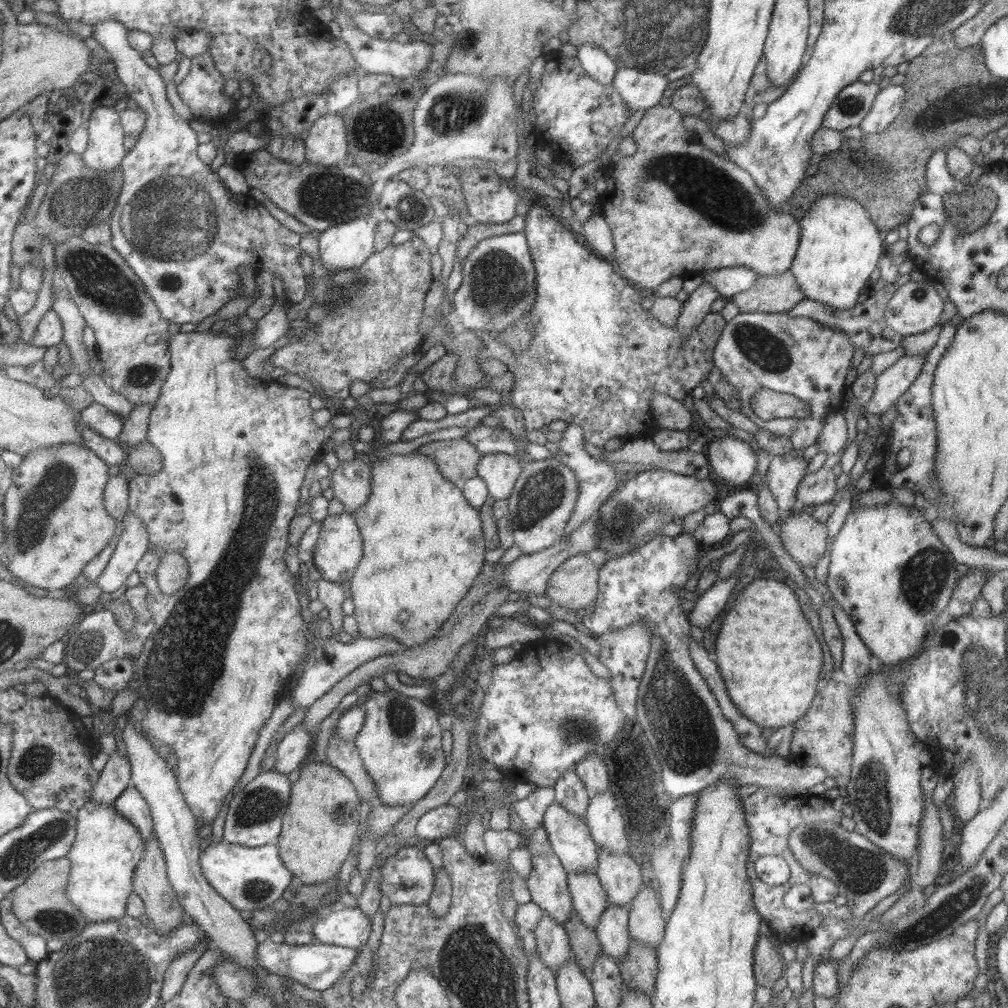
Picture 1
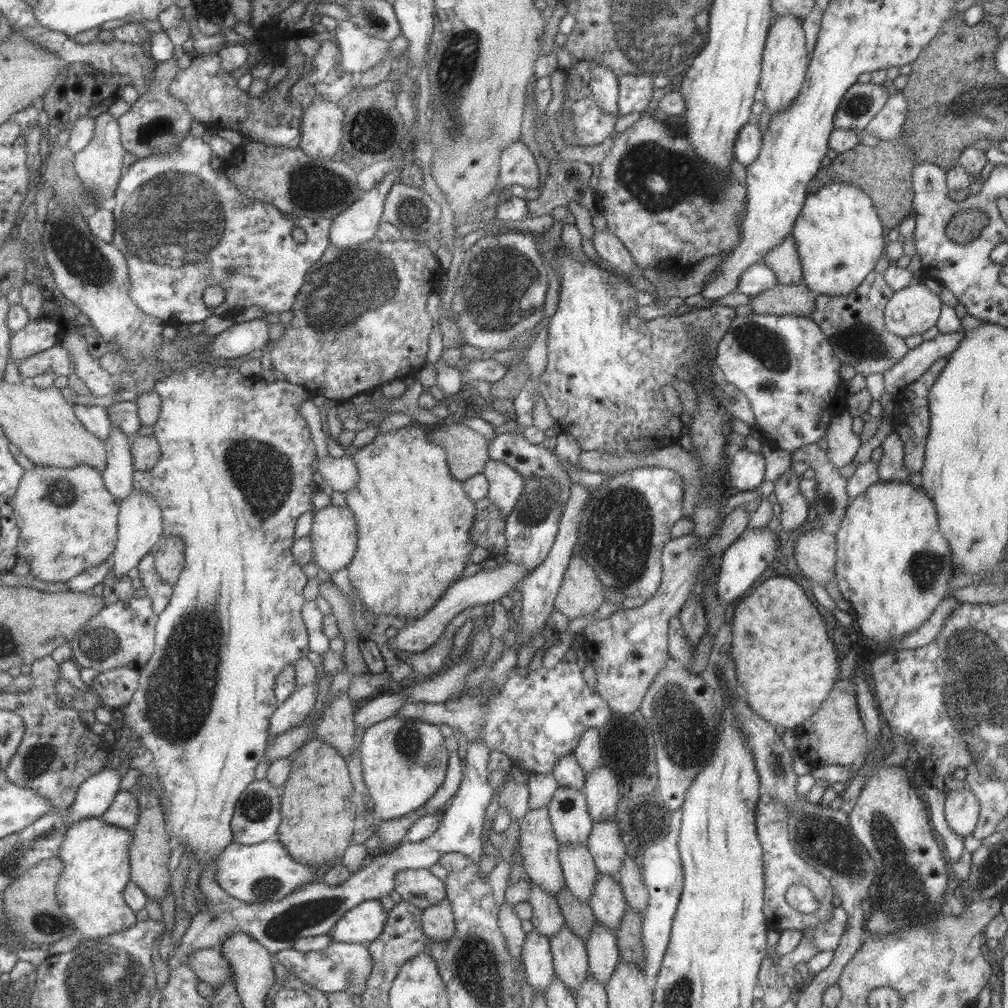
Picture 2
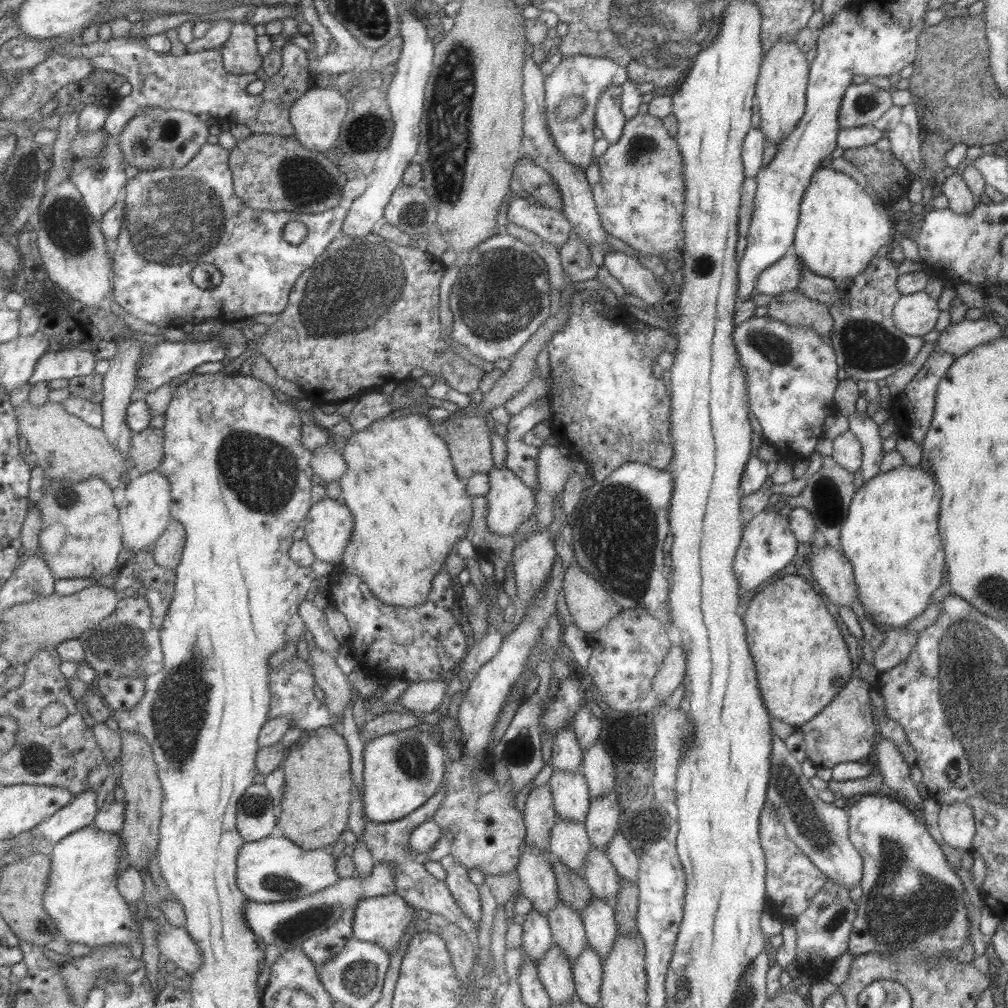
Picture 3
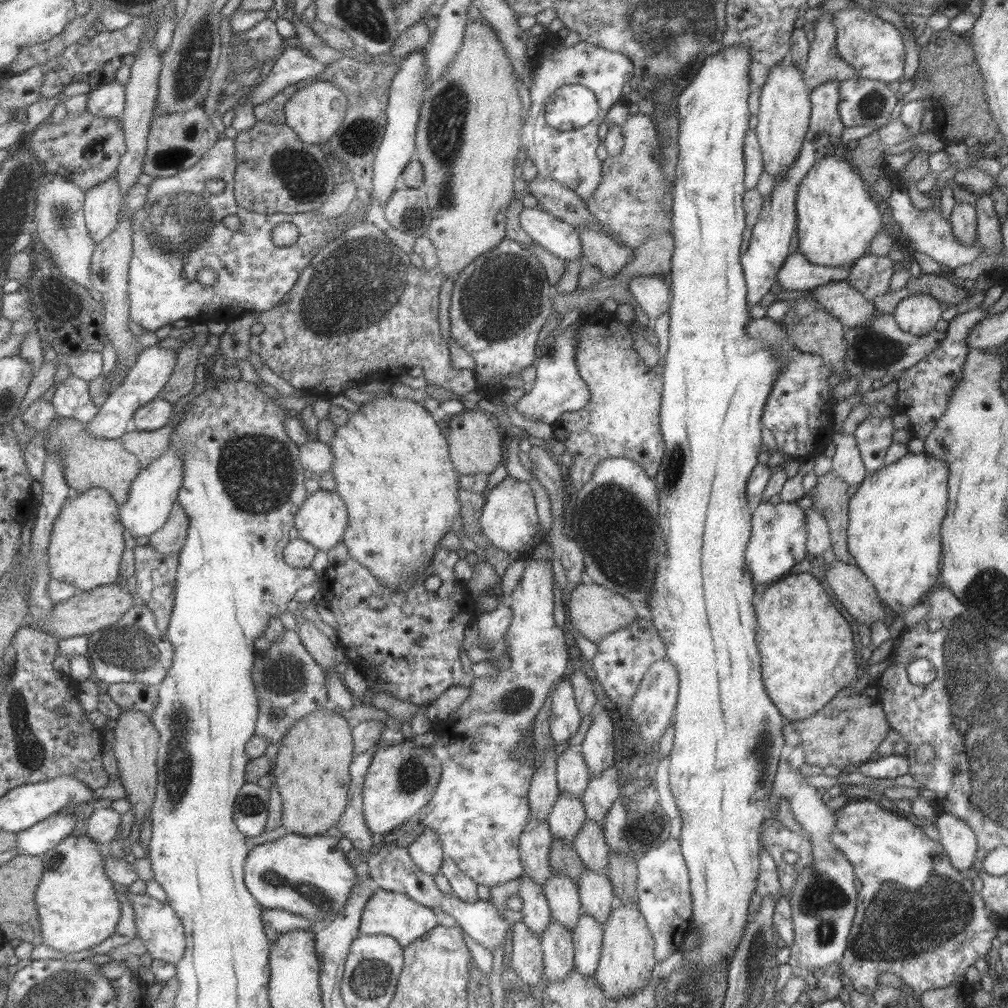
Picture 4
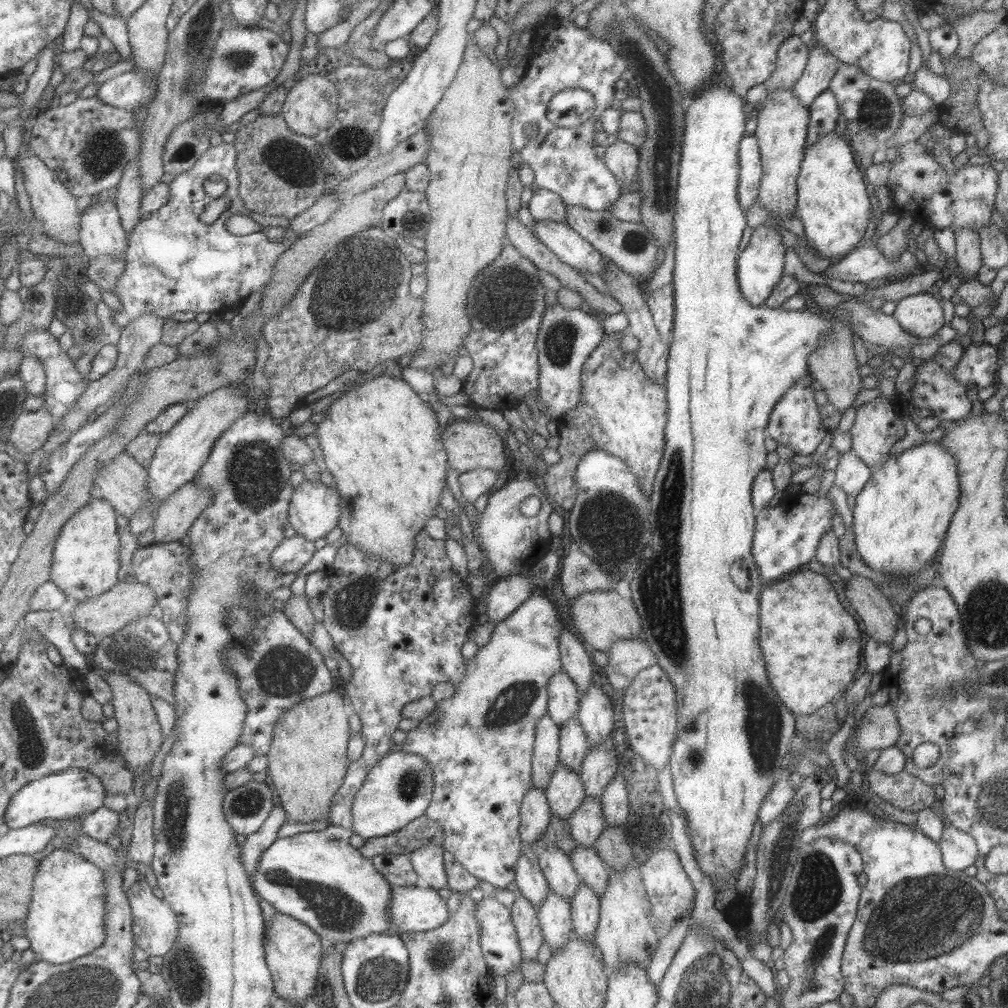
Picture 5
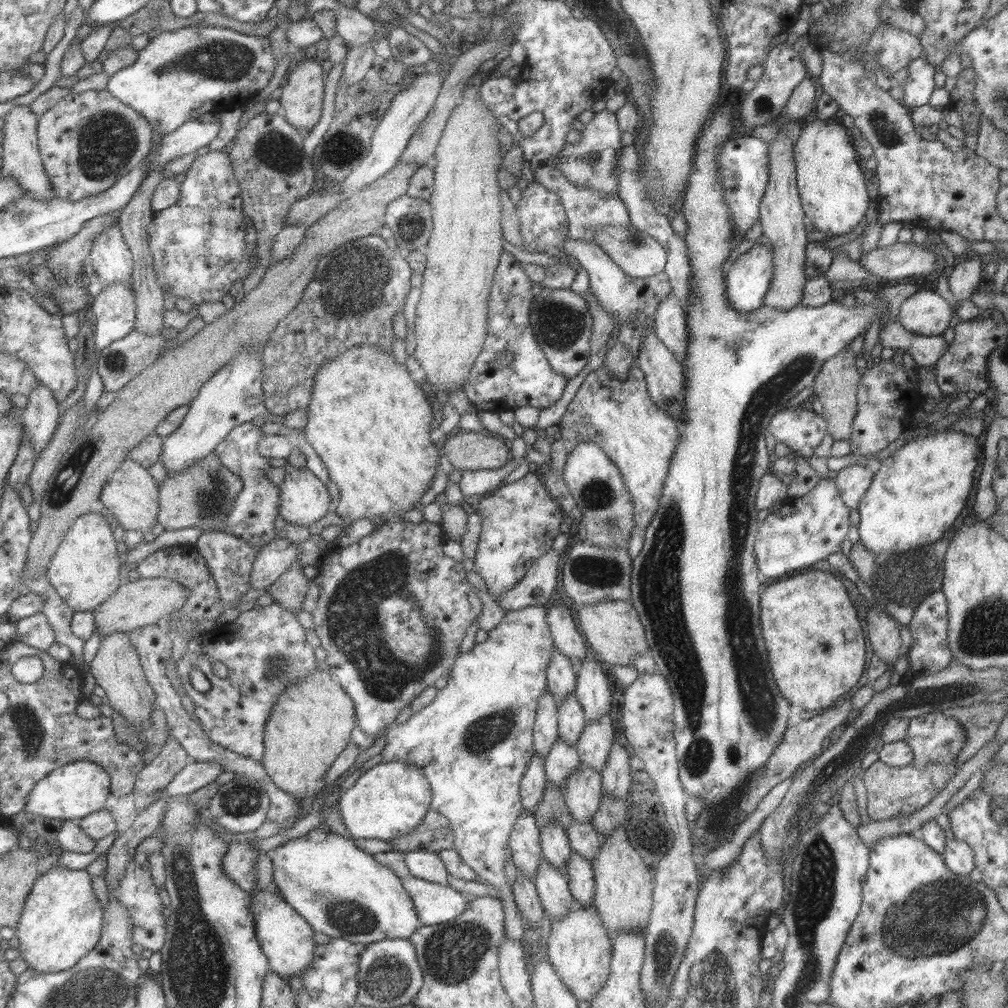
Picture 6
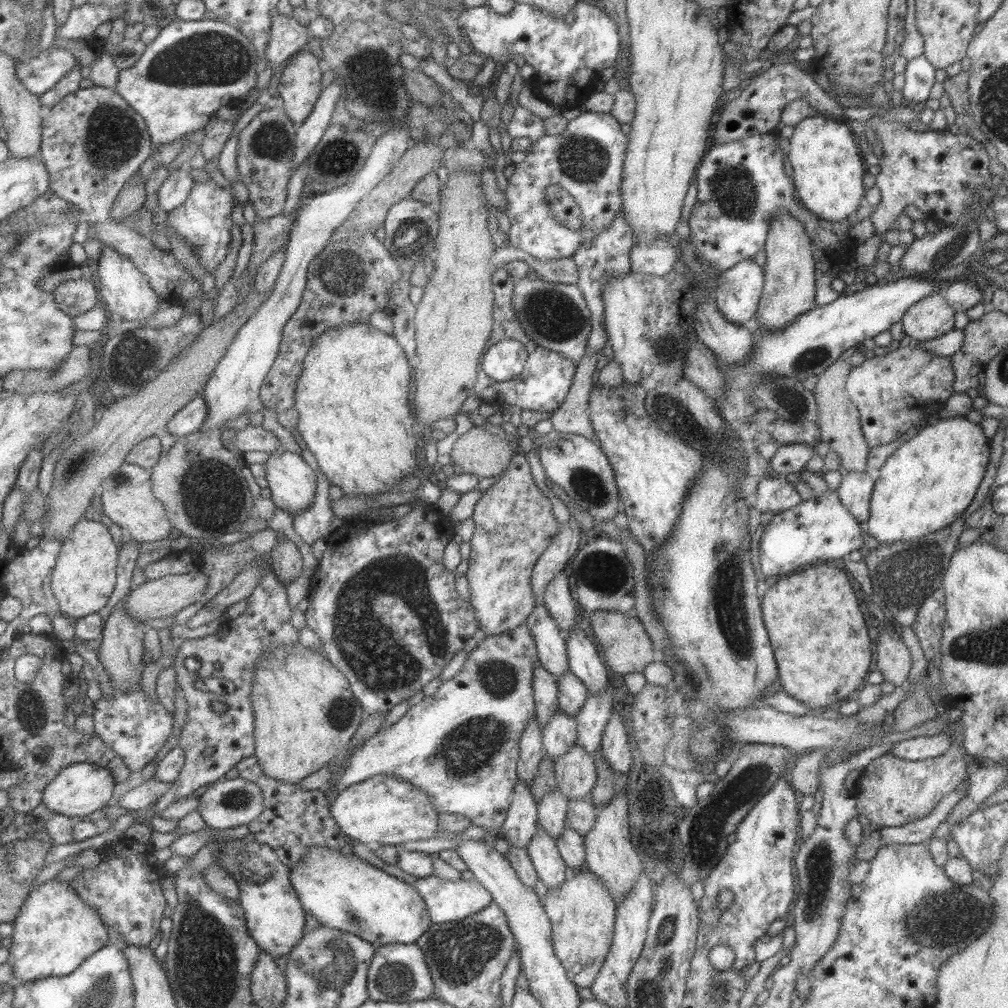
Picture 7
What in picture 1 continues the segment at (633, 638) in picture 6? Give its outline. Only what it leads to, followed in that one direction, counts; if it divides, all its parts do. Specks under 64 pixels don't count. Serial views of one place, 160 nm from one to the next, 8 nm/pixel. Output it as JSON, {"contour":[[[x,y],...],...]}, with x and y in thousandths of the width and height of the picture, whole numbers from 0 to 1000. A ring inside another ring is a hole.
{"contour":[[[580,549],[565,552],[544,571],[541,590],[559,603],[580,603],[591,592],[593,565]]]}

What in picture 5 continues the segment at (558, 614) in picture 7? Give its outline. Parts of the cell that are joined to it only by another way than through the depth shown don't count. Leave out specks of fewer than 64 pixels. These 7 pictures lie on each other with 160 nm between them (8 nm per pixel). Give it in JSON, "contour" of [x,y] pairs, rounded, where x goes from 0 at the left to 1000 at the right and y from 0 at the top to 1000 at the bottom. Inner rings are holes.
{"contour":[[[560,623],[555,632],[554,642],[558,666],[570,679],[576,691],[590,675],[590,671],[586,670],[587,653],[583,642]]]}

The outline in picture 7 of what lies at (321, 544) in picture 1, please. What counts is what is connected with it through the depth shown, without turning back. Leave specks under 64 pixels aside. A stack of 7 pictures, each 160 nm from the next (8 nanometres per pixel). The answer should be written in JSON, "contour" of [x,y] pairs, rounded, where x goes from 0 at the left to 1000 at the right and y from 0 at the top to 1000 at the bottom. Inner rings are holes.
{"contour":[[[275,444],[263,458],[268,498],[289,512],[310,502],[313,488],[311,466],[295,449]]]}

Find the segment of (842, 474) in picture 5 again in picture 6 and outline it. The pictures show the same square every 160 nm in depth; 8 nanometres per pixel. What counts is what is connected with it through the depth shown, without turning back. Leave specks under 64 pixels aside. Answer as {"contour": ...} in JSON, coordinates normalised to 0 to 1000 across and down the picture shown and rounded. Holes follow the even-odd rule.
{"contour":[[[856,460],[836,463],[829,468],[828,482],[834,496],[842,506],[850,504],[851,498],[854,496],[855,490],[858,490],[866,471],[867,464]]]}

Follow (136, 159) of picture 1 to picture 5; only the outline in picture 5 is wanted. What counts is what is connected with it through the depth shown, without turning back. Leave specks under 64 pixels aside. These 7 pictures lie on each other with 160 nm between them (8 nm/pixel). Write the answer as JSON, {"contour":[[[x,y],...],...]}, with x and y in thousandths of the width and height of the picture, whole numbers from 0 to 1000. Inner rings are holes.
{"contour":[[[233,142],[209,144],[189,169],[173,175],[169,186],[168,200],[158,208],[153,208],[150,214],[140,217],[129,231],[129,243],[125,248],[126,264],[120,279],[114,285],[120,307],[112,309],[112,317],[120,325],[126,325],[144,311],[166,316],[174,310],[211,312],[229,308],[233,303],[239,305],[251,292],[263,291],[276,255],[294,240],[294,232],[287,229],[287,221],[280,214],[265,214],[250,209],[239,196]],[[211,173],[224,179],[228,205],[214,219],[203,222],[199,218],[199,212],[212,196],[203,190],[201,181]],[[234,212],[248,214],[262,226],[278,224],[281,226],[281,238],[269,240],[261,229],[245,234],[229,232],[224,220]]]}

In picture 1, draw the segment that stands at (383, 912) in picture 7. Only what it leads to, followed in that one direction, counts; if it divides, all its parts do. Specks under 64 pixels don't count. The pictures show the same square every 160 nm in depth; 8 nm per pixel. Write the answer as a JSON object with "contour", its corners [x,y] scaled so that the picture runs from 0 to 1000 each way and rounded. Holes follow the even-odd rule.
{"contour":[[[221,834],[207,838],[198,849],[201,867],[211,881],[237,904],[263,902],[275,894],[284,883],[291,870],[283,861],[273,837],[255,841],[235,838]]]}

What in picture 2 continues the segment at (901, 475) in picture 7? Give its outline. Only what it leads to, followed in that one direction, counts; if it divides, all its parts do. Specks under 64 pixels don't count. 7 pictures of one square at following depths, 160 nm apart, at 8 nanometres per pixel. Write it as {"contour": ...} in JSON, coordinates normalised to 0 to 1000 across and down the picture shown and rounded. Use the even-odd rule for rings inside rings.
{"contour":[[[869,478],[862,482],[858,488],[849,492],[844,500],[840,501],[838,505],[832,526],[829,528],[829,547],[828,547],[828,563],[827,563],[827,577],[830,579],[830,584],[834,593],[843,599],[843,603],[848,607],[848,617],[851,619],[851,625],[858,633],[863,633],[867,639],[872,642],[878,642],[890,635],[896,633],[910,625],[918,617],[924,608],[928,605],[931,597],[937,594],[936,591],[941,587],[941,574],[948,569],[944,548],[941,539],[938,533],[931,526],[931,514],[929,513],[929,506],[923,494],[917,489],[915,483],[908,484],[901,478]]]}

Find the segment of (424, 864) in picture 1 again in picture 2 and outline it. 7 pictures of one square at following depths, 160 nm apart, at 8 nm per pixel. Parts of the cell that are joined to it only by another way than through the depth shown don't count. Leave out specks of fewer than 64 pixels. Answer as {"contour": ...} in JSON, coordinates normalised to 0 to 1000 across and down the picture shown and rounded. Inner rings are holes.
{"contour":[[[403,861],[392,864],[390,884],[398,894],[406,895],[416,904],[442,891],[440,874],[430,869],[426,862]]]}

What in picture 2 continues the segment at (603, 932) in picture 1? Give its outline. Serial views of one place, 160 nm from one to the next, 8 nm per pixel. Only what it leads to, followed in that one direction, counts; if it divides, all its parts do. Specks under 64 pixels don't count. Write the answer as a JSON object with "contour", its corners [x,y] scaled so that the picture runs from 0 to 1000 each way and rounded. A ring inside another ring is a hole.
{"contour":[[[592,867],[588,885],[582,896],[589,913],[610,924],[623,901],[612,872],[601,867]]]}

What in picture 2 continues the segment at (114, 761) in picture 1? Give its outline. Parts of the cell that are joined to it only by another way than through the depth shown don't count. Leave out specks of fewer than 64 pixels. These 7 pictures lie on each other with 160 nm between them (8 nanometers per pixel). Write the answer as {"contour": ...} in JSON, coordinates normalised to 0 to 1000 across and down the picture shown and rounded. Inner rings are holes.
{"contour":[[[102,764],[84,775],[79,781],[72,801],[69,802],[68,811],[72,813],[69,817],[66,813],[66,819],[76,817],[82,812],[102,811],[116,793],[122,771],[118,764]]]}

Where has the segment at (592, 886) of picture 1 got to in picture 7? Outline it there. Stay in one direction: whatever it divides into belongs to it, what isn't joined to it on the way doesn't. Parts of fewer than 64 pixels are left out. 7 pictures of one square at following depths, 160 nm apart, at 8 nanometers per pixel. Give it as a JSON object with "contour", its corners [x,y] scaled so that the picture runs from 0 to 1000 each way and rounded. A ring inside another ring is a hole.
{"contour":[[[554,702],[537,723],[540,748],[551,756],[571,738],[571,716],[568,710],[559,708]]]}

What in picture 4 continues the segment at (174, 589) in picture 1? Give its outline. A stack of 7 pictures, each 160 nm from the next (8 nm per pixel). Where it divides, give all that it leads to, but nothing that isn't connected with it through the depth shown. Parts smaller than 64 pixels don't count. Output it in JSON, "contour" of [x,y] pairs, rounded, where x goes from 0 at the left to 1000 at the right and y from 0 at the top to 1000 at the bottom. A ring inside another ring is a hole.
{"contour":[[[176,497],[166,520],[149,532],[146,538],[162,550],[179,550],[187,533],[188,518],[184,503]]]}

